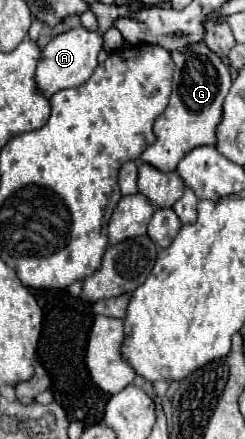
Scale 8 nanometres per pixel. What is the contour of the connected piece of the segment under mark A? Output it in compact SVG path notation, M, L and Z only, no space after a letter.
M83 26L63 32L59 36L55 36L43 50L41 50L41 58L37 64L37 72L35 72L35 84L37 90L49 98L51 94L63 90L63 88L75 88L81 86L83 82L87 82L87 78L91 78L95 66L97 66L97 54L103 48L103 36L99 32L89 32Z

